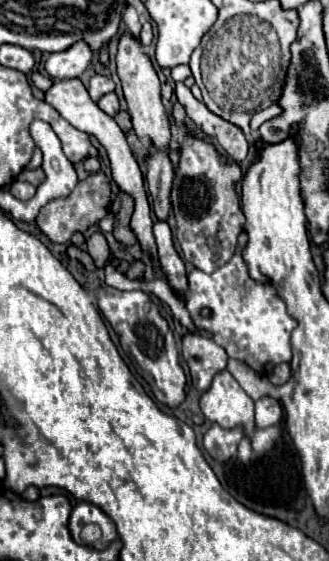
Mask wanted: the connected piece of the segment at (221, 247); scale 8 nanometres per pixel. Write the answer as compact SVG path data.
M186 136L180 142L180 166L172 186L172 210L176 216L176 238L186 262L202 272L214 272L226 264L238 246L238 236L244 226L244 216L234 192L234 184L242 178L238 164L230 164L212 144Z

